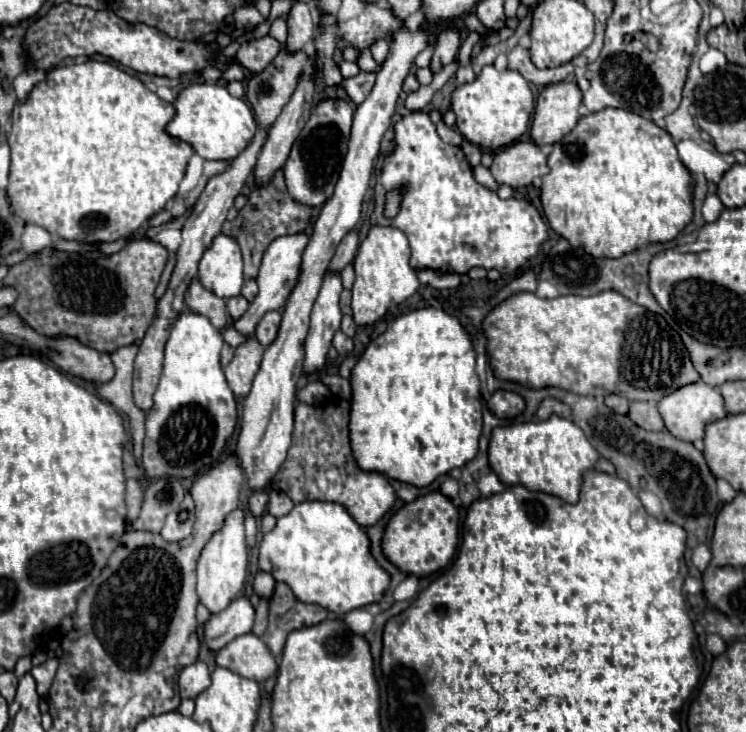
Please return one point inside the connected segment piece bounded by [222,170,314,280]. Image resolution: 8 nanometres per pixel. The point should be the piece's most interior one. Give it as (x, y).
(270, 212)

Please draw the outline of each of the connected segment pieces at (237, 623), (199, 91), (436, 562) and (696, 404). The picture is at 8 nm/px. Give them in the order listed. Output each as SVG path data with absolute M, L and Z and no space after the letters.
M246 596L236 598L224 612L212 614L204 626L206 646L220 650L234 638L248 634L254 624L254 606Z
M192 84L184 88L178 98L174 100L176 116L168 124L168 134L188 142L196 154L204 160L232 160L236 158L254 138L258 124L250 106L234 98L226 88L220 84Z
M434 490L418 500L404 504L388 522L382 548L386 558L404 574L426 578L448 566L458 546L458 508L440 490Z
M704 382L682 386L676 392L664 396L658 402L658 412L660 412L660 416L662 416L664 424L666 424L666 430L672 436L676 436L680 440L686 440L686 442L694 442L698 438L704 438L706 424L728 416L726 408L724 408L724 398L722 398L720 390L718 388L712 388L712 386L704 384Z

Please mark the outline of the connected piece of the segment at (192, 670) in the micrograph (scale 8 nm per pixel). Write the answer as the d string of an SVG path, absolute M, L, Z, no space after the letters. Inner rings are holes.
M198 660L190 666L186 666L180 672L178 686L180 686L182 698L196 698L200 692L204 692L210 686L210 670L208 670L206 662Z

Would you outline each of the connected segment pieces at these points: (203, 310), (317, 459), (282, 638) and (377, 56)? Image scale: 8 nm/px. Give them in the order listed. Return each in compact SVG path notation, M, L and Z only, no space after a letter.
M192 280L188 292L186 292L186 306L188 310L202 314L206 318L210 318L210 322L222 330L228 324L228 316L226 316L226 304L222 298L218 298L216 294L212 294L210 290L206 290L200 280Z
M340 400L328 406L296 404L292 446L288 450L286 462L274 476L272 486L288 494L294 504L306 500L340 502L342 506L348 508L352 518L360 522L360 526L368 528L376 524L394 506L396 494L384 474L366 472L356 464L350 448L348 420L350 420L348 400Z
M278 582L274 588L274 594L270 598L270 624L266 634L262 636L264 644L272 652L276 660L282 656L282 648L286 642L286 636L292 630L304 628L304 626L314 626L322 622L328 616L328 610L318 606L318 604L304 604L296 600L292 590Z
M378 39L376 40L376 42L374 42L374 44L372 44L370 51L378 65L381 65L386 59L389 53L389 49L389 44L385 39Z

